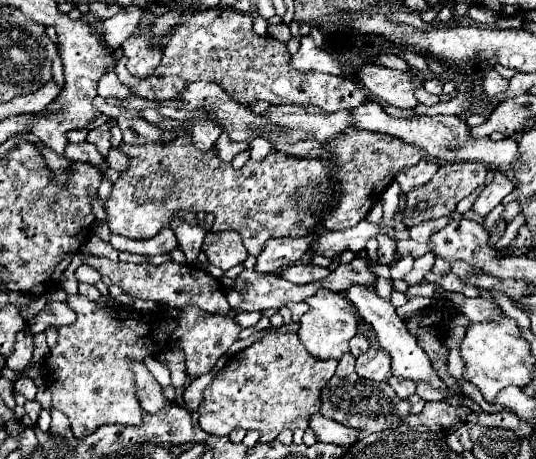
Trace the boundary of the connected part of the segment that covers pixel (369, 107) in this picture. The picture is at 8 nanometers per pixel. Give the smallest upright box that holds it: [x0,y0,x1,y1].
[352,99,518,177]

